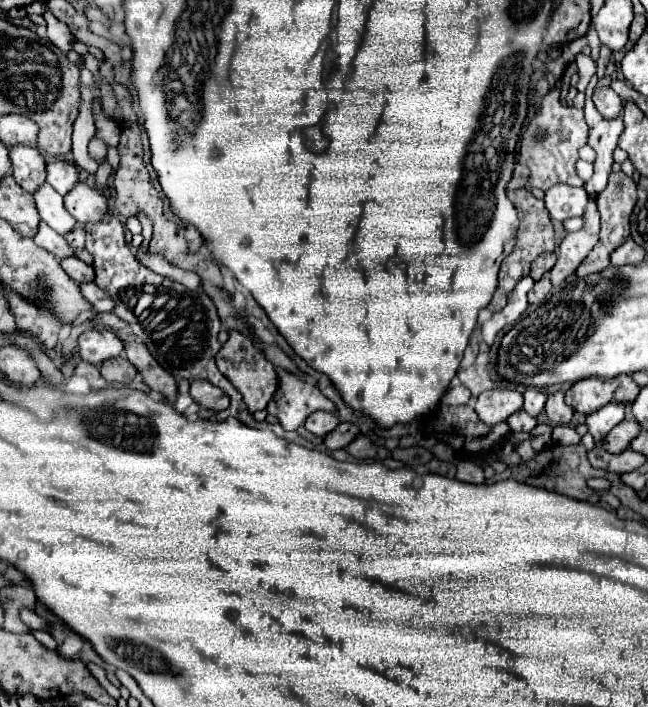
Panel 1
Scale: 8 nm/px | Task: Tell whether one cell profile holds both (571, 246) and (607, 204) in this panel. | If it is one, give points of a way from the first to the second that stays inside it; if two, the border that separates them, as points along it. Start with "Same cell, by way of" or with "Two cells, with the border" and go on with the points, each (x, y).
Two cells, with the border (574, 275), (578, 267), (584, 262), (584, 259), (586, 259), (599, 241), (601, 223), (595, 199)

